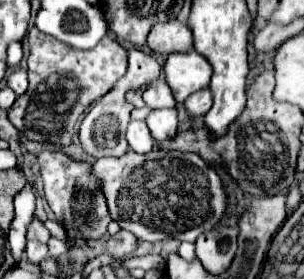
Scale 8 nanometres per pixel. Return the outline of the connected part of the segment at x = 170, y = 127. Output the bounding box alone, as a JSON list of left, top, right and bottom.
[147,108,177,140]

